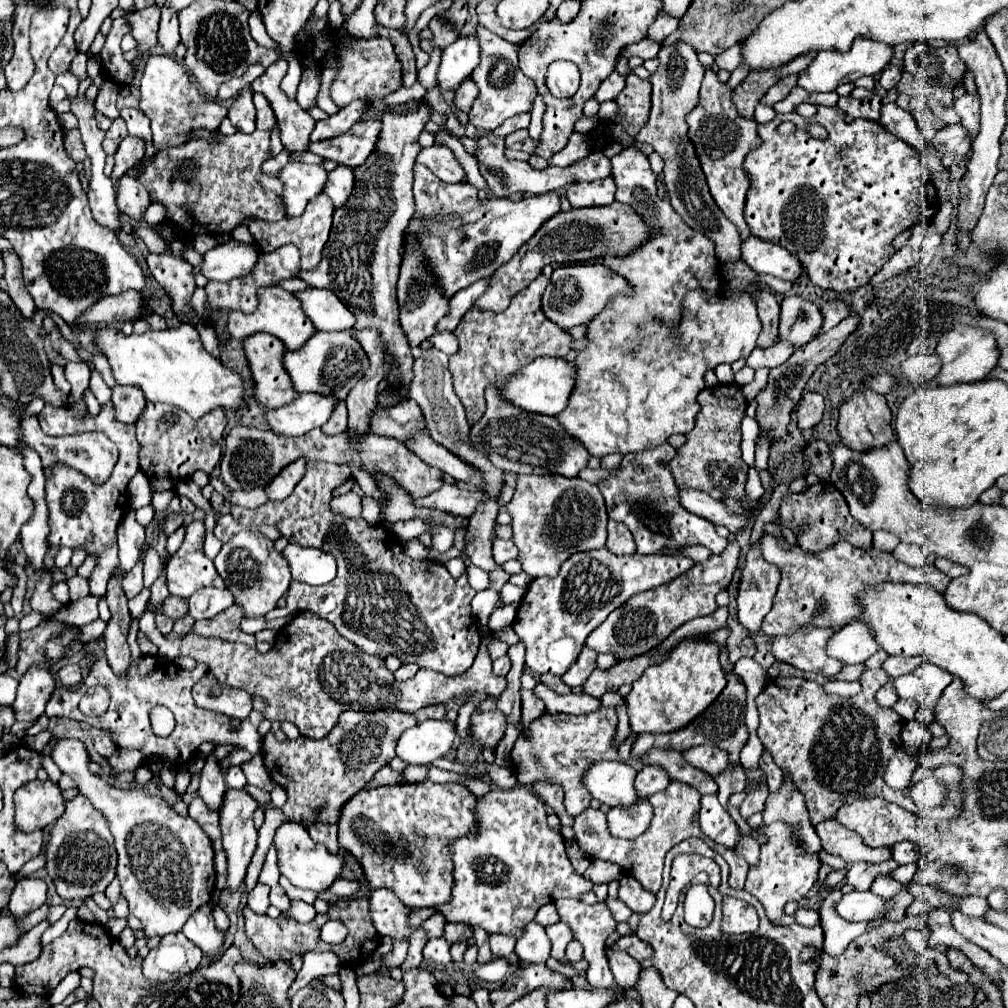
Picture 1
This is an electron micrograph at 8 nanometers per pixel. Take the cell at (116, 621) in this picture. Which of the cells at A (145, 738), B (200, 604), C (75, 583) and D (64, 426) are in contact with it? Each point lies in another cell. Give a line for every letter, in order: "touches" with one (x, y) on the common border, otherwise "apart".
A: touches (112, 669)
B: apart
C: apart
D: touches (107, 585)

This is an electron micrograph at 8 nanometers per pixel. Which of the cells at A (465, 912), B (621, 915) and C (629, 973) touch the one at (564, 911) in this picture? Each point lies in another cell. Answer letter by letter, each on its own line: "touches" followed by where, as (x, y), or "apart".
A: touches (567, 897)
B: touches (610, 912)
C: touches (610, 968)

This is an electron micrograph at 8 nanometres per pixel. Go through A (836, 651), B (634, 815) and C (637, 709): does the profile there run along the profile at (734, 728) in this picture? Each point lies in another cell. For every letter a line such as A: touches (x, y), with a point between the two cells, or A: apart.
A: apart
B: apart
C: touches (690, 720)

